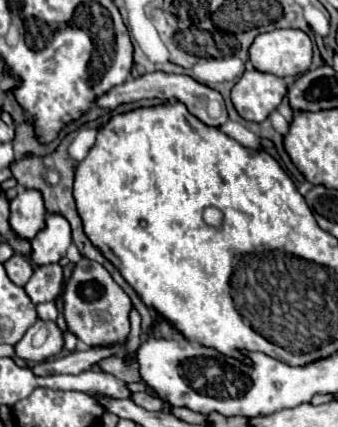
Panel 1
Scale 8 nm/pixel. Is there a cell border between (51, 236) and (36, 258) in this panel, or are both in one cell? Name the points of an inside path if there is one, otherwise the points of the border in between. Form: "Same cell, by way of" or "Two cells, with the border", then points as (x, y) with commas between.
Same cell, by way of (45, 248)

